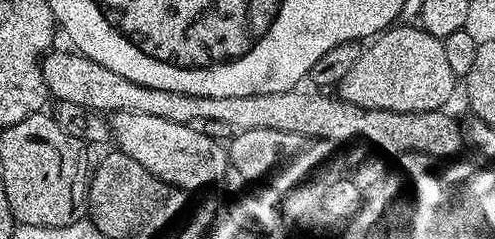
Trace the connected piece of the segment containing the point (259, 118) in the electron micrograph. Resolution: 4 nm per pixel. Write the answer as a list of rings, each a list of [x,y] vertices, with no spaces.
[[[54,48],[42,59],[42,75],[47,95],[60,102],[80,104],[95,112],[140,112],[143,116],[160,116],[160,120],[172,120],[176,124],[201,124],[206,120],[224,120],[230,124],[234,132],[239,130],[255,130],[256,128],[272,128],[276,132],[304,134],[309,138],[324,138],[332,144],[338,142],[367,142],[375,146],[375,151],[386,156],[397,156],[411,152],[428,154],[435,160],[454,160],[459,157],[464,146],[464,126],[461,126],[445,109],[429,110],[428,112],[412,112],[411,110],[373,110],[367,106],[357,106],[345,102],[339,96],[329,98],[326,92],[310,92],[305,94],[302,88],[285,90],[284,92],[268,92],[256,96],[192,96],[184,92],[168,92],[160,88],[148,88],[144,84],[136,84],[132,80],[124,80],[124,76],[116,76],[112,68],[104,68],[104,64],[96,64],[96,60],[85,58],[83,54],[71,52],[69,49]]]

